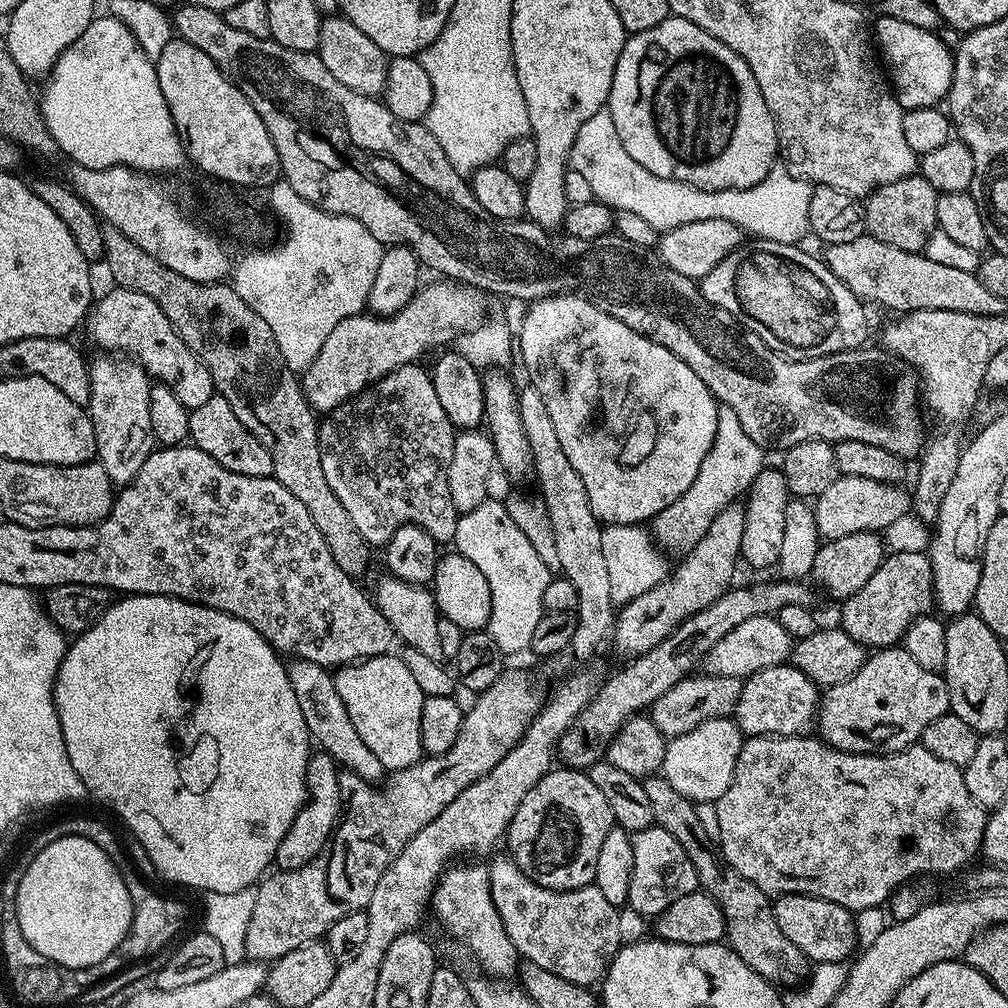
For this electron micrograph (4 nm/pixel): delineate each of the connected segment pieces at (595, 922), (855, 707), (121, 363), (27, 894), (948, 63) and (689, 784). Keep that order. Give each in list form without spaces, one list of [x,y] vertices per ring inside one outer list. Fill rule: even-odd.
[[[507,854],[501,856],[493,855],[488,864],[488,877],[490,878],[490,894],[494,898],[494,906],[498,910],[498,918],[502,918],[502,926],[506,928],[506,934],[510,934],[510,942],[514,942],[517,953],[524,960],[534,962],[534,966],[542,966],[542,970],[550,970],[550,974],[558,974],[558,978],[564,978],[566,982],[571,984],[582,984],[592,986],[603,981],[605,972],[608,971],[612,960],[619,954],[622,947],[622,939],[620,940],[620,912],[621,909],[617,905],[606,902],[606,897],[602,895],[602,890],[598,890],[595,883],[587,884],[585,888],[575,888],[574,890],[550,890],[546,886],[538,886],[538,882],[534,882],[527,874],[517,866],[515,860]]]
[[[902,646],[881,648],[865,659],[858,674],[846,678],[846,682],[838,682],[832,688],[823,689],[816,713],[818,736],[824,743],[843,752],[902,752],[919,741],[920,735],[924,733],[926,726],[930,726],[930,722],[934,722],[934,718],[946,715],[949,702],[950,694],[941,673],[926,670],[919,662],[914,662],[914,658],[910,658],[910,654]]]
[[[96,354],[100,356],[91,357],[88,366],[88,377],[90,378],[90,386],[92,387],[92,393],[88,399],[86,405],[86,411],[90,419],[92,419],[92,425],[94,426],[94,442],[96,443],[96,455],[95,459],[106,470],[106,474],[111,478],[113,485],[127,486],[135,480],[138,470],[142,470],[142,462],[146,462],[146,458],[150,458],[150,454],[157,447],[154,434],[150,430],[150,390],[152,384],[150,383],[150,377],[145,372],[144,367],[141,364],[137,364],[135,360],[123,355],[123,354]]]
[[[63,836],[48,841],[46,850],[32,857],[28,869],[18,884],[16,921],[26,941],[38,954],[50,958],[63,968],[95,969],[128,936],[132,925],[132,903],[126,882],[116,863],[92,840],[81,836]]]
[[[885,15],[879,19],[874,24],[874,40],[900,107],[905,110],[937,107],[952,85],[953,49],[947,48],[936,32],[918,30],[918,26],[910,26],[910,22],[898,22],[898,18]]]
[[[719,716],[710,722],[702,722],[702,726],[694,726],[690,734],[671,737],[667,741],[668,749],[664,759],[662,775],[678,794],[687,800],[715,802],[730,790],[730,782],[734,778],[734,766],[738,762],[738,754],[744,748],[746,737],[741,732],[735,719]]]

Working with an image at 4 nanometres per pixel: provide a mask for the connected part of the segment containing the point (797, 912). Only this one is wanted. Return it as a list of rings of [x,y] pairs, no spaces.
[[[786,892],[772,900],[772,909],[774,922],[778,922],[782,934],[786,934],[786,938],[790,938],[790,942],[794,942],[794,946],[798,946],[798,950],[802,950],[802,954],[808,957],[813,965],[826,962],[844,964],[848,960],[847,956],[851,957],[857,951],[855,915],[838,902],[830,902],[817,896],[803,896],[797,892]]]

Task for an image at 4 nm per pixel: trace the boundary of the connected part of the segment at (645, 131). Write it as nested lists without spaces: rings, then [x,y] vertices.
[[[668,15],[658,26],[650,30],[633,32],[624,41],[624,49],[618,58],[618,66],[614,70],[614,82],[610,86],[606,111],[614,118],[614,127],[618,129],[618,138],[622,138],[622,146],[626,146],[626,154],[634,158],[634,162],[646,166],[650,174],[658,174],[658,178],[674,178],[678,182],[686,182],[690,186],[698,186],[707,192],[720,192],[724,188],[752,188],[762,178],[766,178],[768,166],[775,165],[778,160],[778,141],[776,123],[766,106],[766,98],[762,98],[762,90],[758,90],[758,82],[754,82],[754,74],[750,66],[730,46],[718,42],[706,30],[702,30],[692,20],[681,16]]]

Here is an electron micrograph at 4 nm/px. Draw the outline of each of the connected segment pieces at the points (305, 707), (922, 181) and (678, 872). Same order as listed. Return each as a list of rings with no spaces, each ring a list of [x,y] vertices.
[[[289,659],[286,664],[290,686],[294,690],[294,698],[298,698],[298,706],[302,709],[302,718],[306,718],[306,730],[314,741],[317,749],[332,755],[341,769],[353,772],[369,782],[383,781],[386,770],[374,753],[362,742],[358,730],[354,730],[354,722],[350,722],[350,714],[339,696],[338,690],[332,681],[333,673],[314,662]]]
[[[919,174],[898,178],[898,182],[890,182],[886,186],[875,188],[863,201],[867,235],[878,238],[878,242],[887,242],[897,250],[924,252],[937,229],[937,195],[934,186],[930,186],[930,182],[926,182],[926,178]]]
[[[655,826],[633,832],[631,838],[634,846],[634,874],[630,874],[629,909],[633,908],[640,916],[654,918],[662,914],[670,902],[678,902],[678,898],[697,891],[694,862],[690,862],[690,854],[682,850],[678,838],[670,838],[666,830]]]

